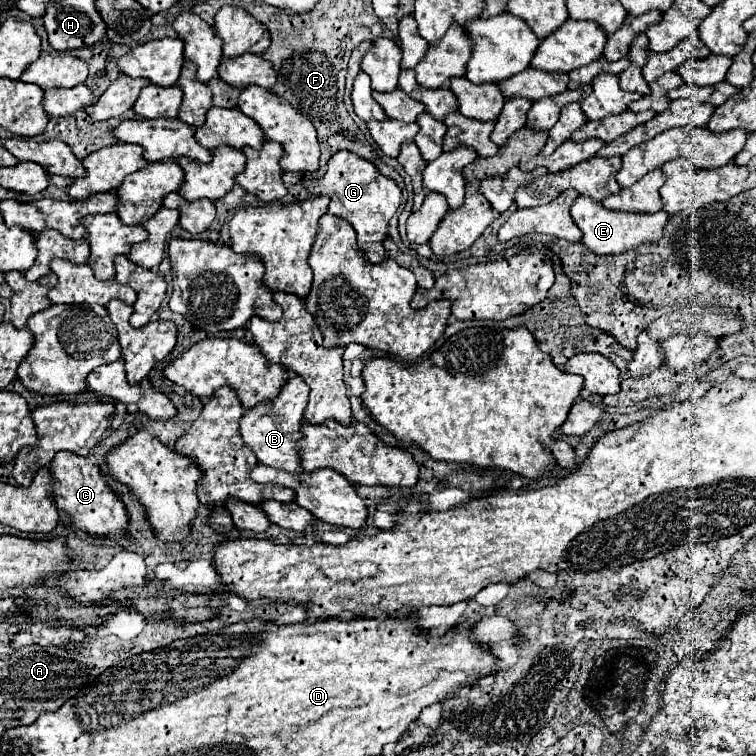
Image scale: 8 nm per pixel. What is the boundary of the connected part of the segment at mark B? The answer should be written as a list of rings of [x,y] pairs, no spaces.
[[[293,377],[271,403],[257,405],[241,417],[243,441],[247,447],[251,447],[259,463],[265,463],[269,467],[275,467],[287,473],[297,473],[301,469],[297,443],[303,437],[301,425],[303,425],[303,411],[307,407],[307,397],[309,397],[307,383],[301,377]]]

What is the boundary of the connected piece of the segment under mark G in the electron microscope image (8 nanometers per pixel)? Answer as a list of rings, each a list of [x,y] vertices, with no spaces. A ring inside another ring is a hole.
[[[339,151],[329,159],[325,175],[317,181],[309,181],[305,187],[313,197],[319,197],[319,195],[331,197],[329,213],[353,225],[357,233],[359,249],[365,253],[365,257],[371,263],[381,263],[385,259],[383,241],[387,237],[387,225],[401,201],[401,189],[393,179],[383,177],[377,171],[377,167],[367,159],[361,159],[351,151]]]

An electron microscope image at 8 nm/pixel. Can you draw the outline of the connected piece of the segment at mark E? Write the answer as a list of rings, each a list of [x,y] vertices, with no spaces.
[[[579,197],[571,207],[571,217],[575,225],[583,231],[583,245],[593,251],[595,255],[615,255],[625,253],[629,249],[635,249],[643,243],[653,243],[661,239],[661,233],[667,225],[669,215],[665,211],[657,211],[653,215],[645,213],[619,213],[609,211],[601,203],[591,201],[589,197]]]

